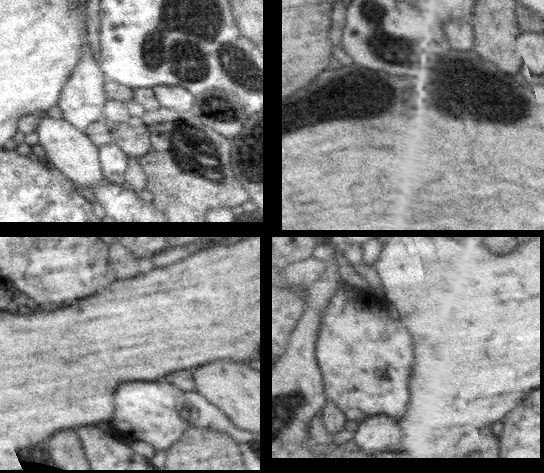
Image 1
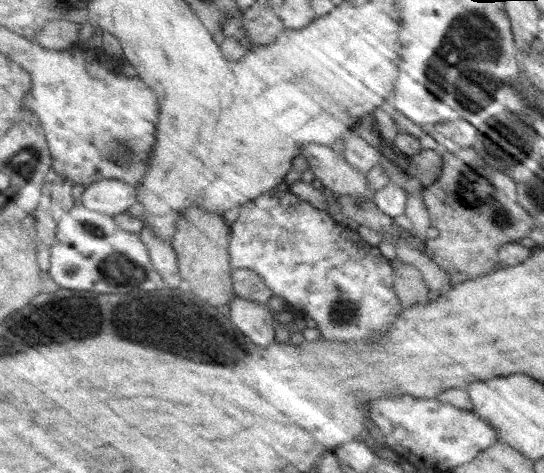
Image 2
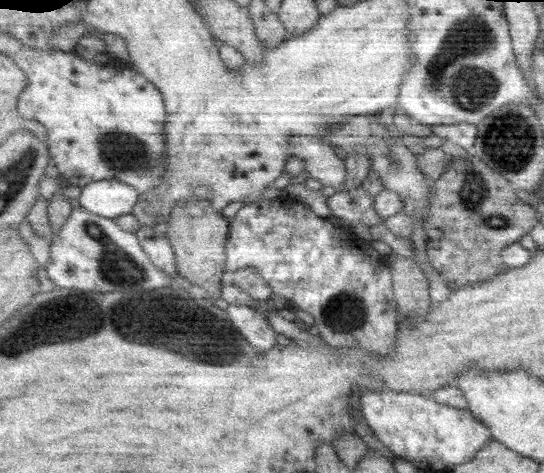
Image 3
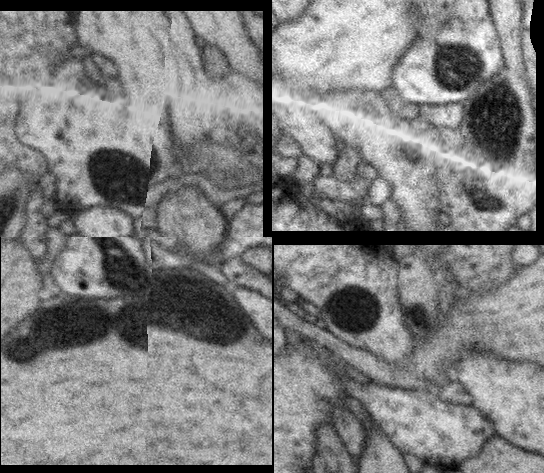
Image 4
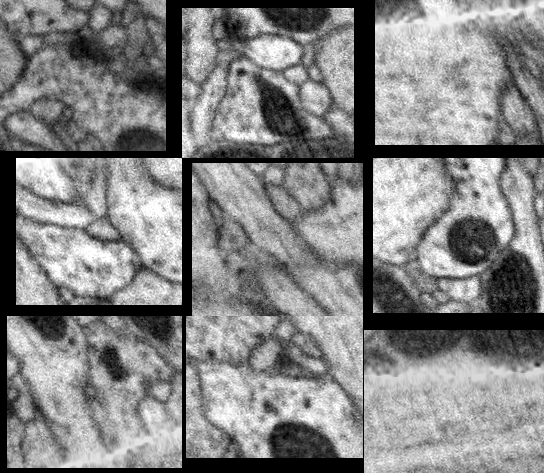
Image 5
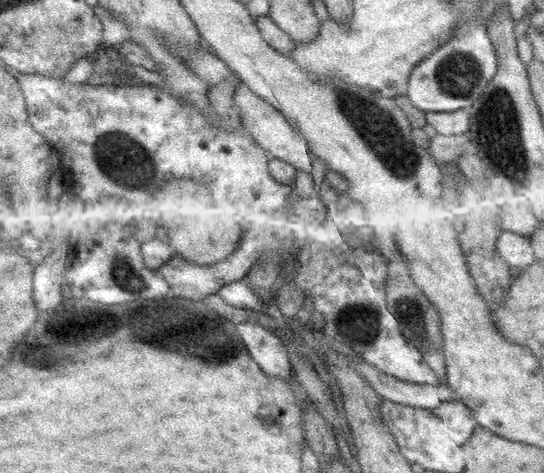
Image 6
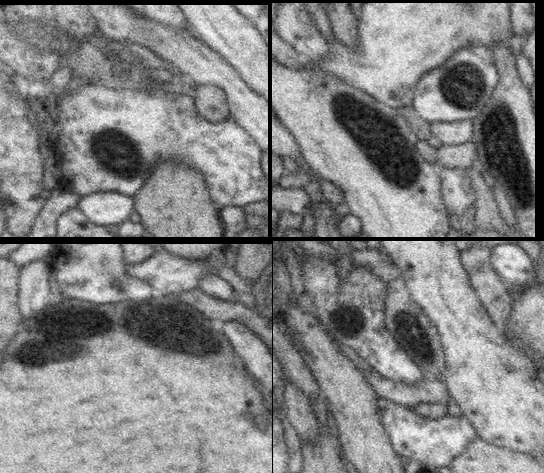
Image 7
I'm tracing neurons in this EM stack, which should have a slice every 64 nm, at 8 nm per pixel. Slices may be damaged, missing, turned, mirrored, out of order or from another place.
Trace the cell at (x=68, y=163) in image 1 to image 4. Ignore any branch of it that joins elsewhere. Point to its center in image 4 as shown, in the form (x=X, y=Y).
(x=319, y=142)

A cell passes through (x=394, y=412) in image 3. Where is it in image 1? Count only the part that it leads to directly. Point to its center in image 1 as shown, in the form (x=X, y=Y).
(x=152, y=412)

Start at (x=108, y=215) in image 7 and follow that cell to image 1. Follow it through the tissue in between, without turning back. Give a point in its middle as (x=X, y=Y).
(x=380, y=433)

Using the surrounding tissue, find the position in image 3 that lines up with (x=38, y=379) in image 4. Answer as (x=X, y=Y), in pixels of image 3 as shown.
(x=32, y=373)

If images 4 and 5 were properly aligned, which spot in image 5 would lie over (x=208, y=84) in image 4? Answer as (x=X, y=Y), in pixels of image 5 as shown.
(x=227, y=249)

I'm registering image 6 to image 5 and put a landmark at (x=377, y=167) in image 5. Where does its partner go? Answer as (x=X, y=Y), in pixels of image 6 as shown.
(x=363, y=2)

